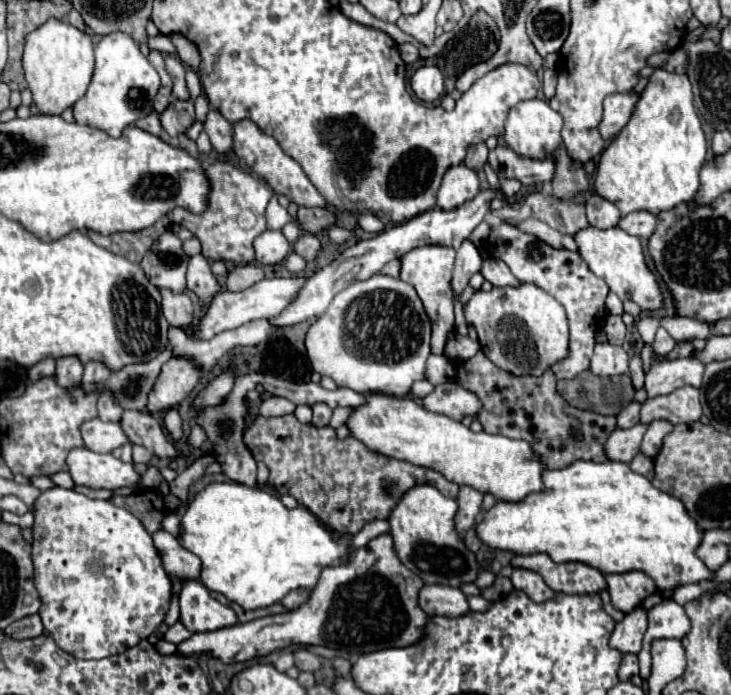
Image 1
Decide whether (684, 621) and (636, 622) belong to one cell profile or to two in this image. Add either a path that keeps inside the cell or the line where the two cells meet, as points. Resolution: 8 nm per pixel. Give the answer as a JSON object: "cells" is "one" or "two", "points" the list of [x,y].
{"cells":"two","points":[[638,655],[640,653],[640,650],[642,649],[643,639],[645,633],[647,632],[647,609]]}

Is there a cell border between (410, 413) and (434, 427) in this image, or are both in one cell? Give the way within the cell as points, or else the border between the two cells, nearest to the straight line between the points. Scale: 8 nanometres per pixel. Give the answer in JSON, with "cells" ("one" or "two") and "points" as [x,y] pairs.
{"cells":"one","points":[[422,418]]}

